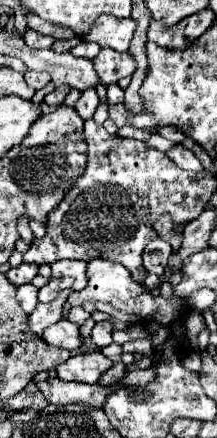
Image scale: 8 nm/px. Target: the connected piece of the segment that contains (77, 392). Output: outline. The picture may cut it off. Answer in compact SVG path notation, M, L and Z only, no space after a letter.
M59 378L45 380L37 384L43 396L57 406L67 406L67 404L91 404L101 408L103 400L107 400L105 388L99 384L79 384L79 382L63 382Z

